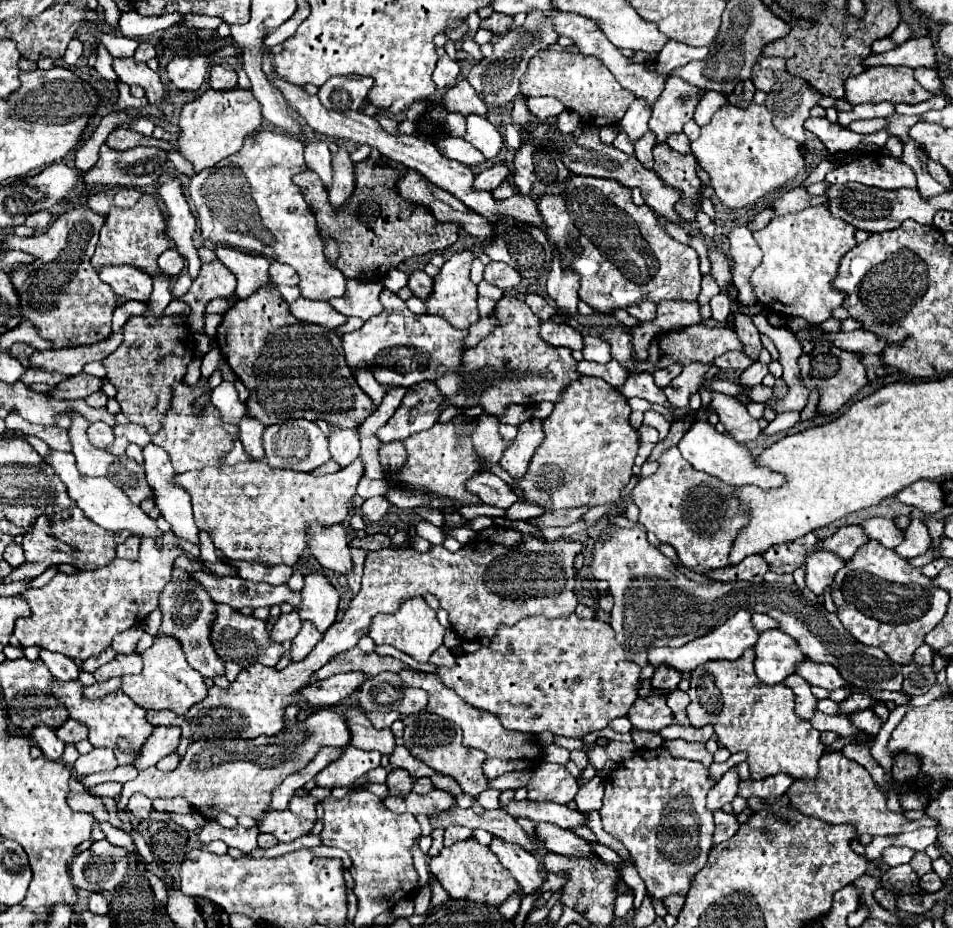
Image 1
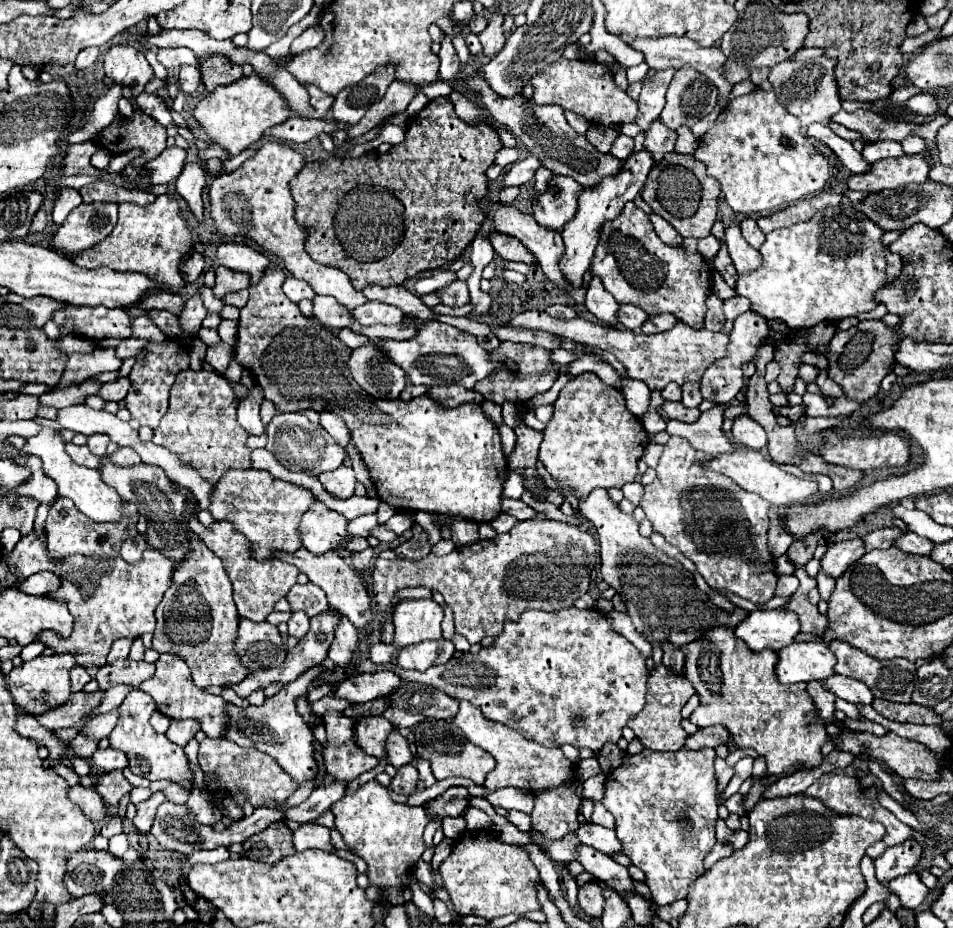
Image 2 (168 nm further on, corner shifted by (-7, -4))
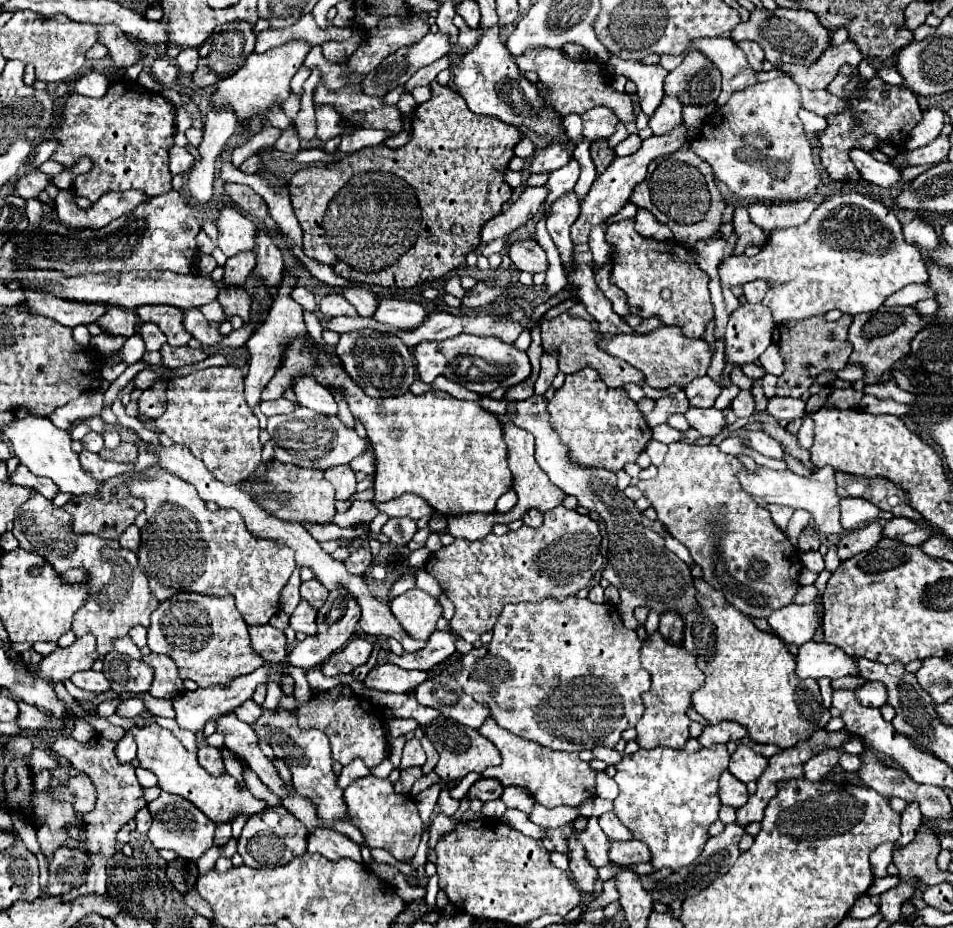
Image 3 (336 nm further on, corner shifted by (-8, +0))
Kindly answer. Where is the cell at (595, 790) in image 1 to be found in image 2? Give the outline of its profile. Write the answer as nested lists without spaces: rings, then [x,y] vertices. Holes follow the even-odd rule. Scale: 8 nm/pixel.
[[[594,802],[592,822],[594,824],[600,824],[600,826],[606,826],[606,828],[614,828],[614,816],[600,802]]]

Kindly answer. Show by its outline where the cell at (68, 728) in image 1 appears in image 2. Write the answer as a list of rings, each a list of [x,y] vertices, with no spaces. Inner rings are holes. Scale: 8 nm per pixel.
[[[110,710],[106,714],[98,714],[98,716],[92,716],[82,728],[78,734],[94,740],[94,742],[100,742],[102,738],[106,738],[112,728],[116,726],[116,720],[118,720],[118,712],[116,710]]]

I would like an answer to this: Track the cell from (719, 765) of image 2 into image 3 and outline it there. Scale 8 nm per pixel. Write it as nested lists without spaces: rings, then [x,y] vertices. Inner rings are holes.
[[[725,772],[719,780],[719,796],[721,796],[721,802],[725,806],[731,806],[731,808],[741,808],[745,806],[749,794],[747,794],[747,788],[743,782],[739,782],[731,772]]]

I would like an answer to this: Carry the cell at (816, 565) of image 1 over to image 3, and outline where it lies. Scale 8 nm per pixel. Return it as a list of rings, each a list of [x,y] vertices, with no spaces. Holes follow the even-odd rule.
[[[871,522],[865,528],[853,530],[845,536],[841,536],[837,548],[839,548],[839,558],[847,560],[859,552],[871,550],[883,536],[883,524],[881,522]]]

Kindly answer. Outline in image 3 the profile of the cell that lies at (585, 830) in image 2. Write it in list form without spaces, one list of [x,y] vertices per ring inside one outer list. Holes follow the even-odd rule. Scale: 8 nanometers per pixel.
[[[611,840],[609,858],[615,864],[649,862],[649,846],[641,844],[639,840],[631,840],[631,842],[615,842],[615,840]]]

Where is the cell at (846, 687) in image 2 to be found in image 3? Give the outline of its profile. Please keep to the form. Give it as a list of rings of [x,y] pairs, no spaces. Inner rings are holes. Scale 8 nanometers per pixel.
[[[867,682],[865,686],[855,690],[855,696],[863,706],[881,708],[883,704],[887,704],[887,688],[881,682]]]

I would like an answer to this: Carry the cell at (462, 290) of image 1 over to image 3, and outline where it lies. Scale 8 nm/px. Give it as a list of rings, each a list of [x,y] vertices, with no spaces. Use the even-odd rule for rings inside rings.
[[[535,186],[535,188],[525,188],[525,192],[519,196],[517,202],[513,202],[505,212],[489,220],[483,230],[481,230],[481,240],[483,244],[489,244],[491,240],[499,236],[507,236],[533,220],[543,206],[549,190],[545,186]]]

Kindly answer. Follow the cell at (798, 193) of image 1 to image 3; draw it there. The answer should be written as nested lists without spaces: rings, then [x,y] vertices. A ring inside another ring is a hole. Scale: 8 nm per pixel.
[[[813,194],[805,200],[781,202],[781,204],[753,202],[749,204],[749,216],[751,216],[751,222],[757,224],[759,228],[767,228],[767,230],[791,228],[807,222],[811,212],[823,202],[823,198],[825,196],[821,194]]]

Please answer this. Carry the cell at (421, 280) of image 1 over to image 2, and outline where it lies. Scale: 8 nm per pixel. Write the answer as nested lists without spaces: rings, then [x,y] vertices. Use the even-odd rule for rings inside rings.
[[[454,280],[452,284],[440,288],[434,294],[438,294],[442,304],[446,304],[446,306],[464,306],[464,304],[468,304],[468,286],[466,286],[466,282],[460,282],[460,280]]]

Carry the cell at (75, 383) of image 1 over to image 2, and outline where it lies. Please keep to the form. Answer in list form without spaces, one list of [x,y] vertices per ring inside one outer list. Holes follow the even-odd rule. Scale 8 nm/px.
[[[118,378],[118,380],[114,380],[114,382],[106,382],[106,384],[102,384],[100,390],[98,390],[98,396],[104,398],[104,400],[120,402],[120,400],[124,400],[128,388],[130,388],[128,378]]]

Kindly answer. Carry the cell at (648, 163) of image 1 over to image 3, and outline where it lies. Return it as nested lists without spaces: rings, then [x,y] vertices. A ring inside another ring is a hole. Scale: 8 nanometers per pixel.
[[[665,96],[663,102],[659,104],[659,108],[655,110],[655,114],[651,116],[649,128],[651,128],[657,136],[669,132],[673,126],[677,126],[677,124],[683,122],[681,110],[683,110],[681,100],[673,98],[673,96]]]

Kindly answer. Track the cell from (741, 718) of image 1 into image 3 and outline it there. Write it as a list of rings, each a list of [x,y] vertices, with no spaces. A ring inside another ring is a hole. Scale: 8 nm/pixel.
[[[693,580],[697,590],[697,608],[685,616],[683,646],[687,652],[697,656],[697,664],[705,674],[701,688],[693,692],[693,708],[709,722],[717,724],[723,720],[735,720],[749,730],[749,736],[759,744],[775,744],[781,748],[793,748],[793,744],[807,740],[813,732],[825,728],[831,720],[829,710],[821,704],[817,680],[797,680],[795,656],[791,656],[785,644],[769,632],[755,628],[753,620],[731,606],[723,592],[711,588],[705,580]]]

